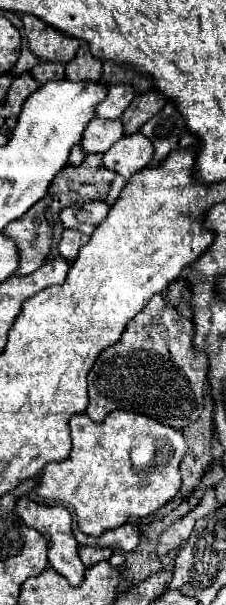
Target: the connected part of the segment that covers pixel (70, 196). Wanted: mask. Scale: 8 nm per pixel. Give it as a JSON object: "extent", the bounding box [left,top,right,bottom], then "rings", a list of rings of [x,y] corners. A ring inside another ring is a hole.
{"extent":[49,153,115,215],"rings":[[[89,153],[81,165],[67,165],[49,187],[49,213],[55,215],[73,203],[105,199],[115,175],[103,165],[101,153]]]}

